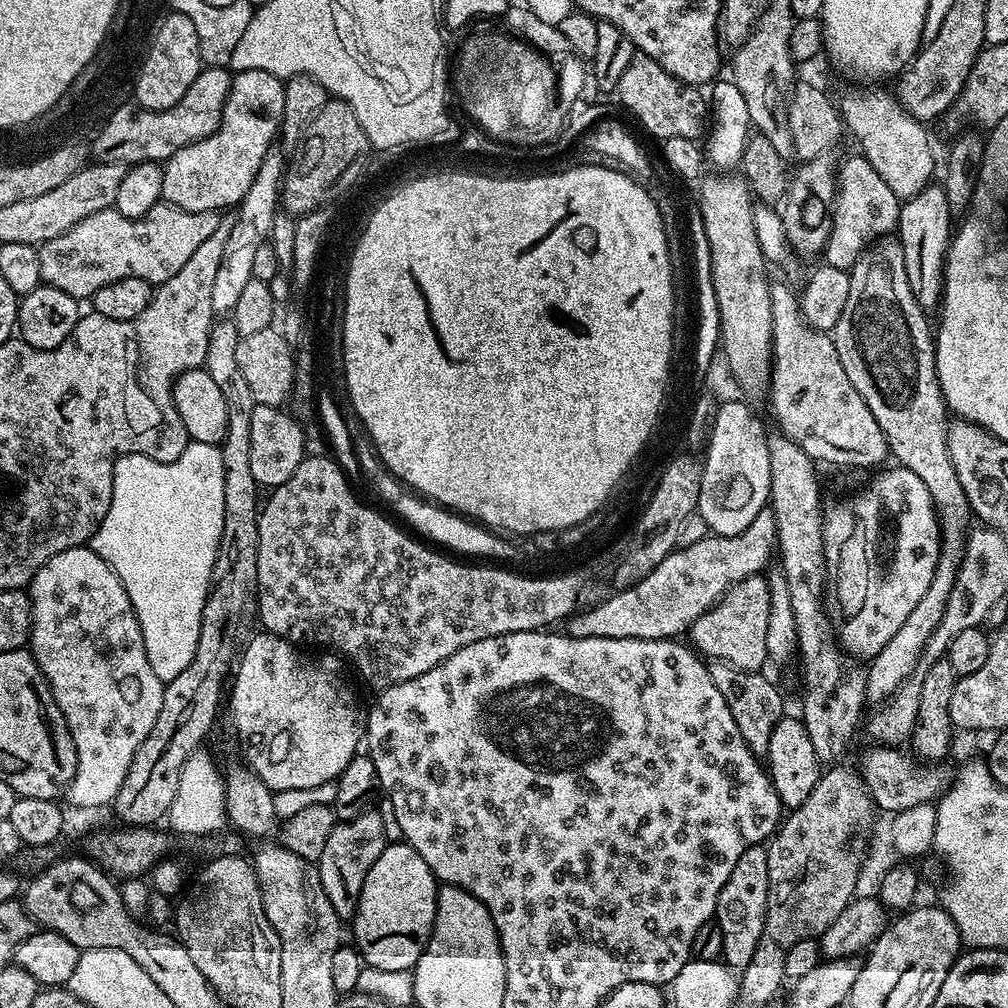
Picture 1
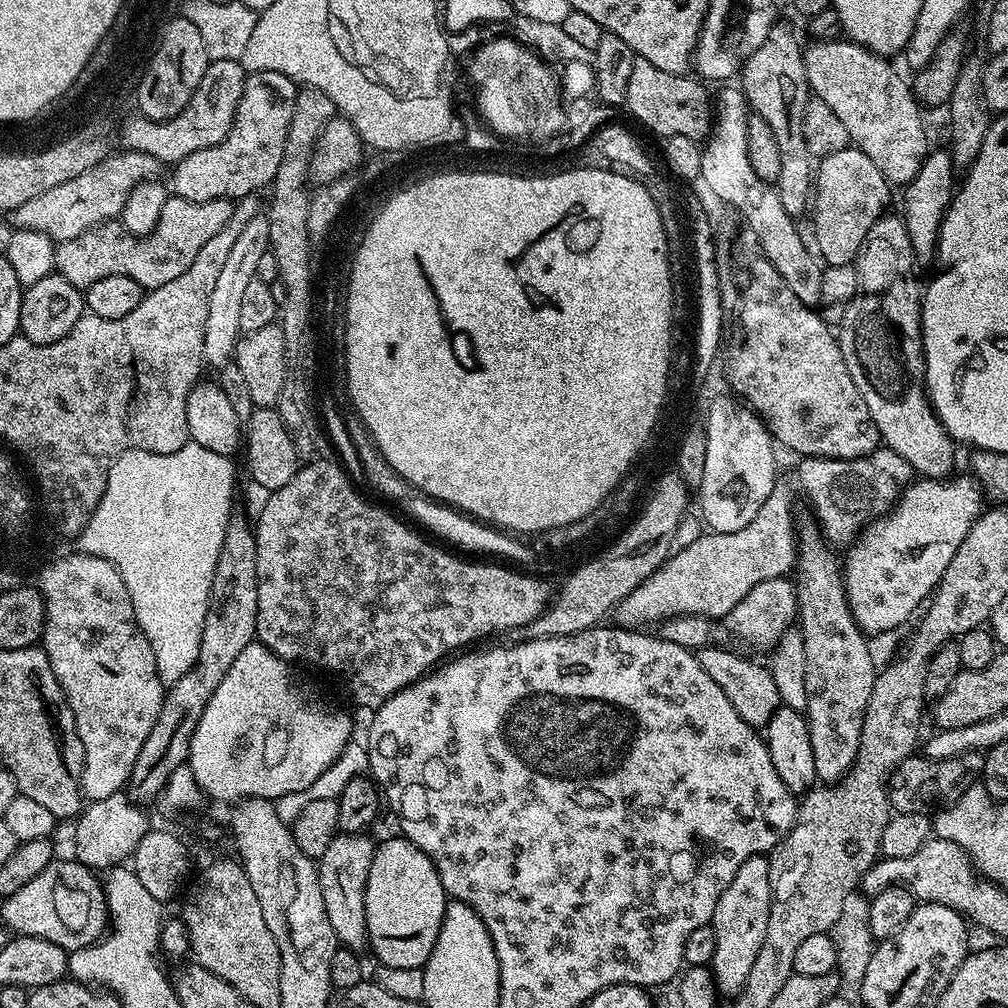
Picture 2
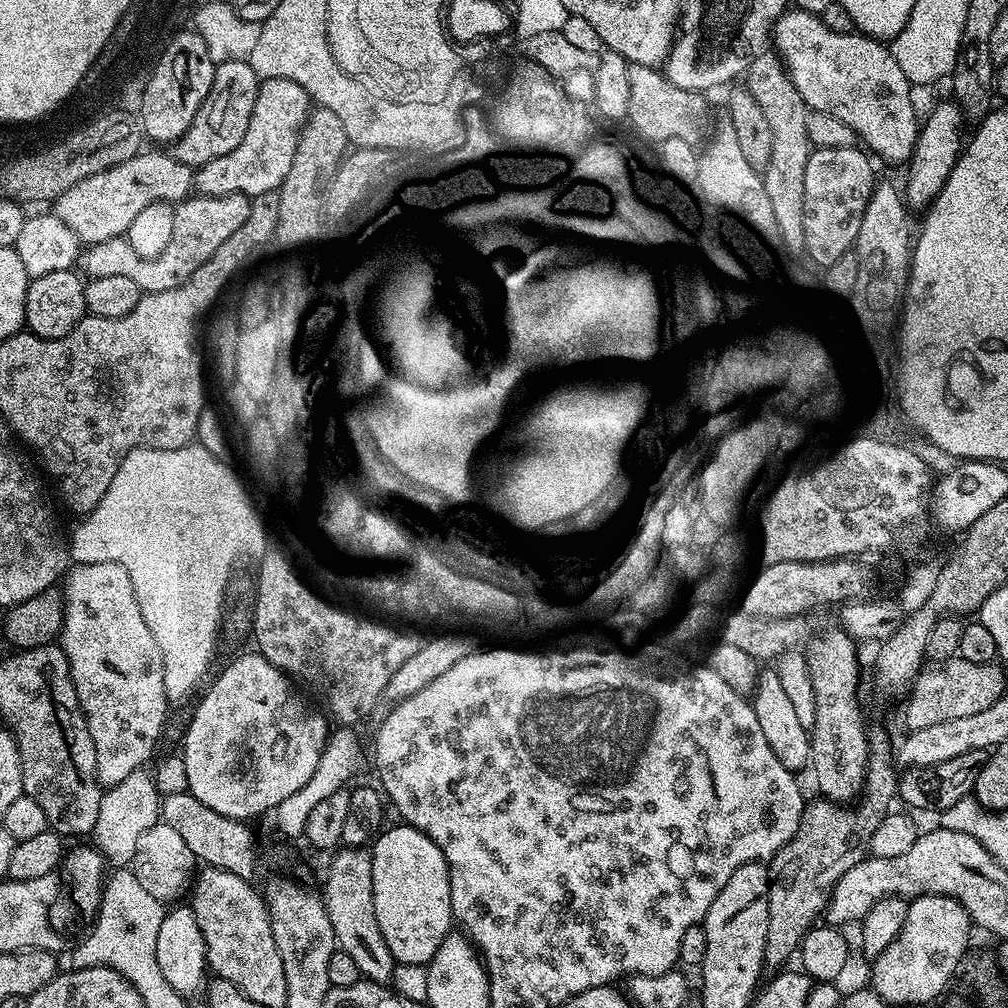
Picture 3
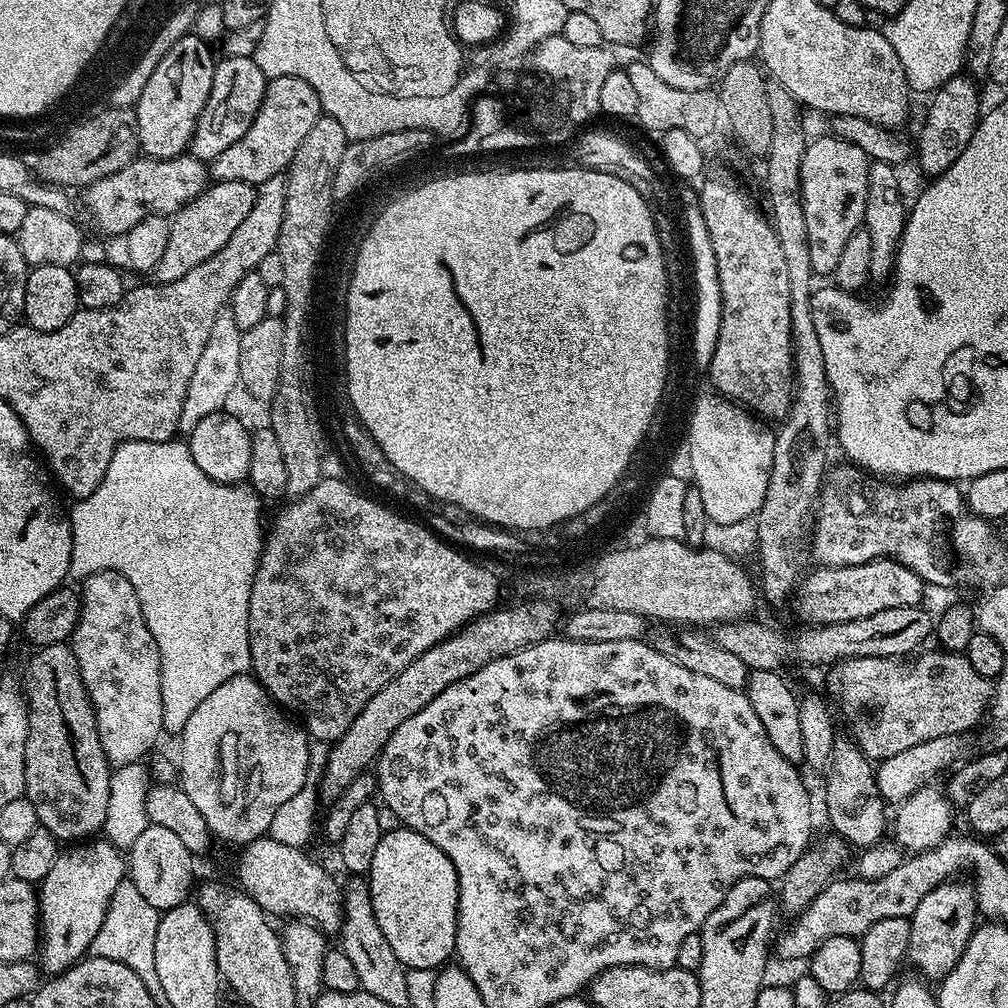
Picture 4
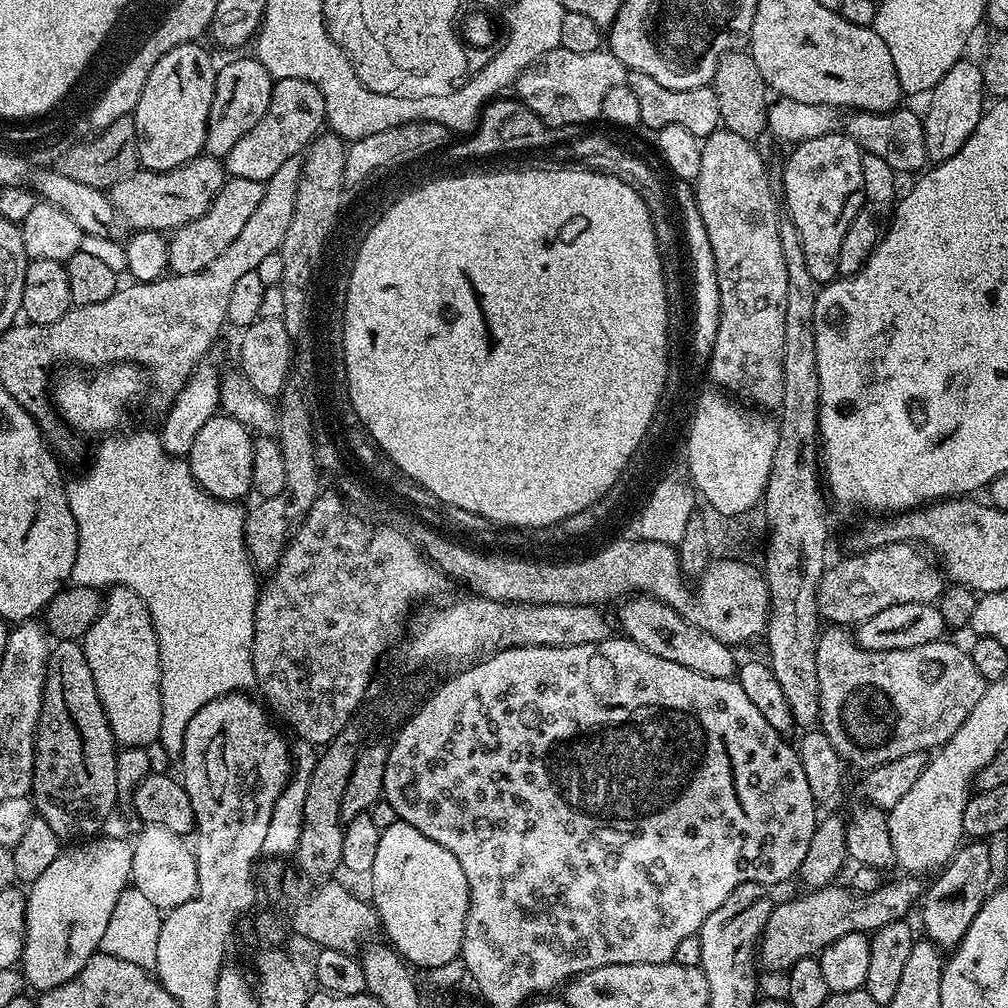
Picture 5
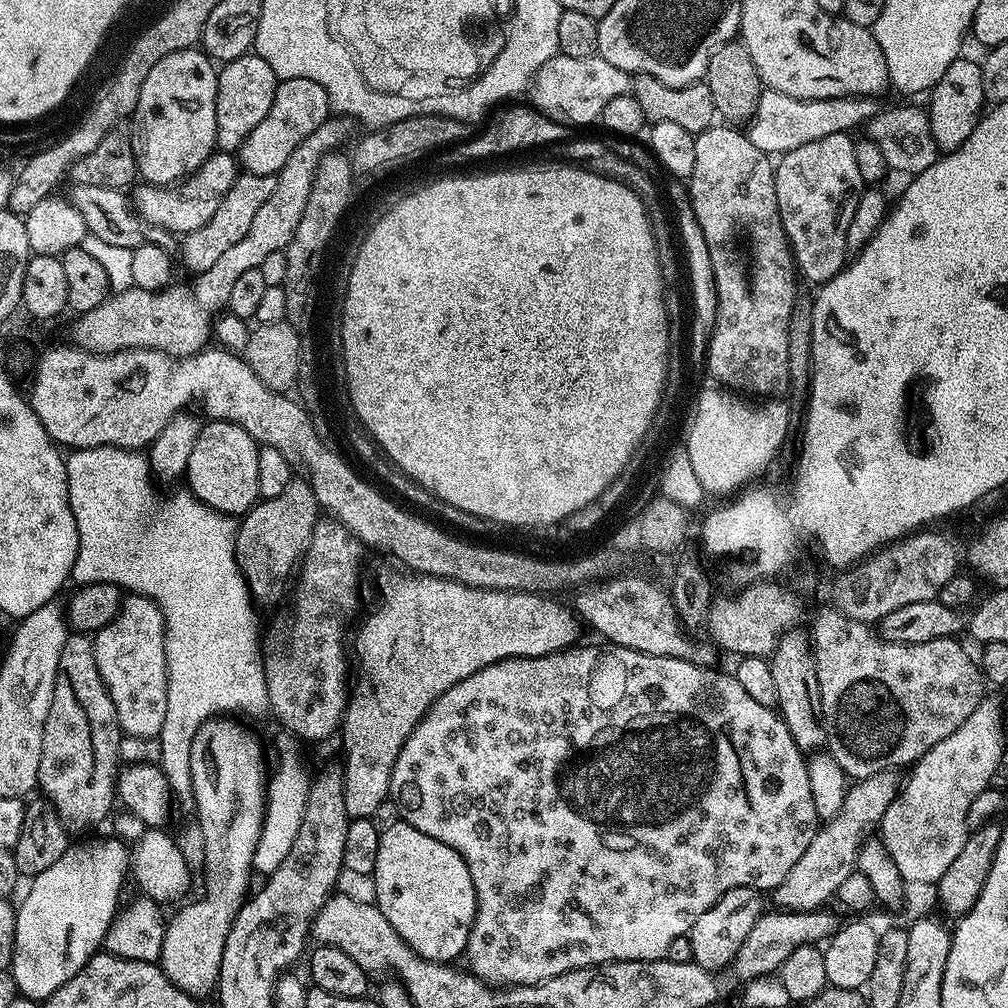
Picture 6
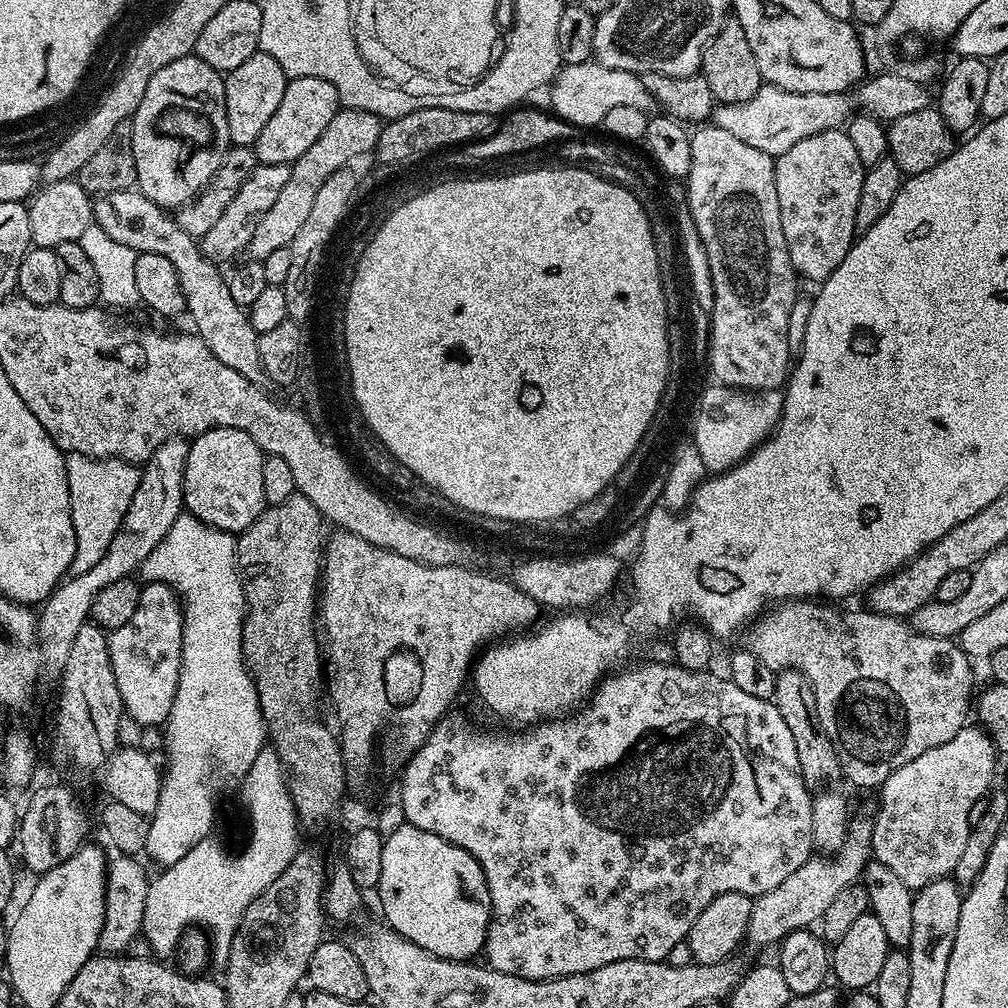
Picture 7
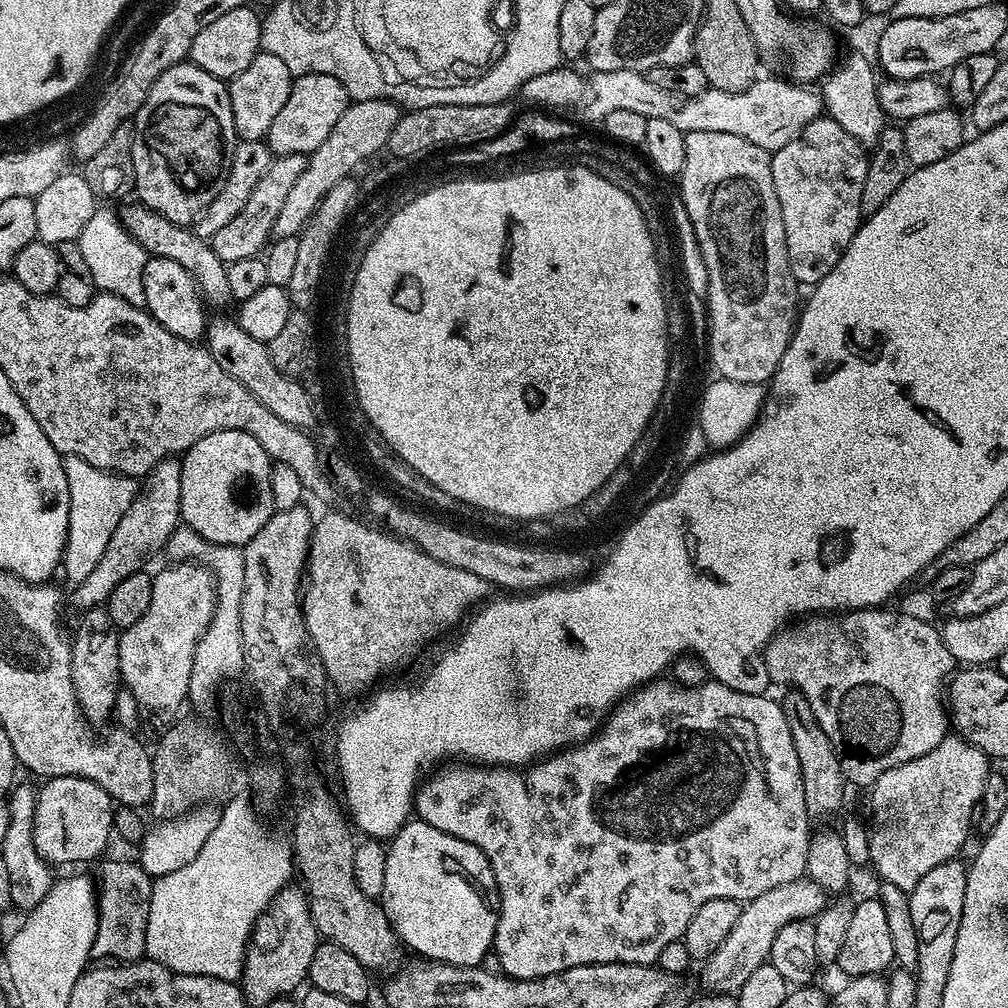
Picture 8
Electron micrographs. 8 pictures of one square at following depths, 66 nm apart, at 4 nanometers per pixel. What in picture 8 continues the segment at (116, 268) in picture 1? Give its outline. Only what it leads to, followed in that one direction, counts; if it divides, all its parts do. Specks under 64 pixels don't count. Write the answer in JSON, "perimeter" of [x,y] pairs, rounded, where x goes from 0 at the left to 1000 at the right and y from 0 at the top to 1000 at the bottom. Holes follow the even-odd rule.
{"perimeter":[[[296,153],[271,158],[268,169],[252,185],[252,192],[248,192],[244,204],[240,204],[236,216],[231,216],[224,224],[220,224],[220,228],[216,228],[216,232],[210,234],[208,241],[212,252],[216,252],[223,263],[240,260],[240,256],[258,254],[267,245],[270,225],[280,208],[280,200],[284,200],[284,192],[288,192],[292,181],[296,181],[296,176],[300,174],[300,169],[304,169],[305,164],[306,155]]]}

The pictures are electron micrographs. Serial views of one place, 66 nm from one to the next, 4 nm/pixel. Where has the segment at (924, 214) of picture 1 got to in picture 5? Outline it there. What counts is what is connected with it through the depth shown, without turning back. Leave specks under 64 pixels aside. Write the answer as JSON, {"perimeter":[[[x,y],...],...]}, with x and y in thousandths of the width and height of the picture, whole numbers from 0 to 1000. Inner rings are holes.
{"perimeter":[[[954,58],[938,69],[935,81],[925,88],[921,99],[921,112],[916,112],[917,132],[919,133],[919,149],[921,158],[932,161],[938,157],[946,157],[954,145],[958,145],[958,137],[966,133],[966,125],[976,116],[978,106],[978,92],[976,90],[976,78],[974,69],[969,61]]]}

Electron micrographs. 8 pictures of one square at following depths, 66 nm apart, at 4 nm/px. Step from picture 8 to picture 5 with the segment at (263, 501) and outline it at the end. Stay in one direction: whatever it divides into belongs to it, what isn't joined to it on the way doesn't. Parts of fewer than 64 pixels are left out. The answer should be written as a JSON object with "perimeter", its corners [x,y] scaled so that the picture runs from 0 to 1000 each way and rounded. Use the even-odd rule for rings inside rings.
{"perimeter":[[[215,411],[196,427],[192,442],[185,453],[190,472],[208,492],[217,496],[241,497],[242,491],[250,488],[250,438],[251,430],[240,419]]]}

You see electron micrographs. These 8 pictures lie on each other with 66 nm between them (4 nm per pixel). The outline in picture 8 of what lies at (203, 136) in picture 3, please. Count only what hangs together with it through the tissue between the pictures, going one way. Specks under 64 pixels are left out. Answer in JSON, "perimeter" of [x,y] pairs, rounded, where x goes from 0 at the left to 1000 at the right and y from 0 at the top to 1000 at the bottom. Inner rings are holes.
{"perimeter":[[[259,50],[254,53],[252,62],[240,69],[240,73],[225,80],[228,109],[232,113],[232,129],[238,139],[262,139],[265,136],[272,116],[280,109],[284,97],[288,97],[291,78],[288,65],[284,65],[276,54]]]}

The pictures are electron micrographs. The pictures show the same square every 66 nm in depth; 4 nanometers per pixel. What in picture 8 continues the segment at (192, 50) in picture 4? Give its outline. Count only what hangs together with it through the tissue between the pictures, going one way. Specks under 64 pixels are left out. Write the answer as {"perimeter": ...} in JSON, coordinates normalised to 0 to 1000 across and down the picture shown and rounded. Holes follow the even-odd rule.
{"perimeter":[[[184,62],[169,65],[149,85],[145,101],[136,109],[131,128],[131,160],[133,161],[133,190],[138,201],[144,202],[174,222],[189,223],[220,188],[222,175],[230,160],[236,136],[232,129],[232,113],[228,109],[226,85],[212,73],[204,73],[195,63]]]}

